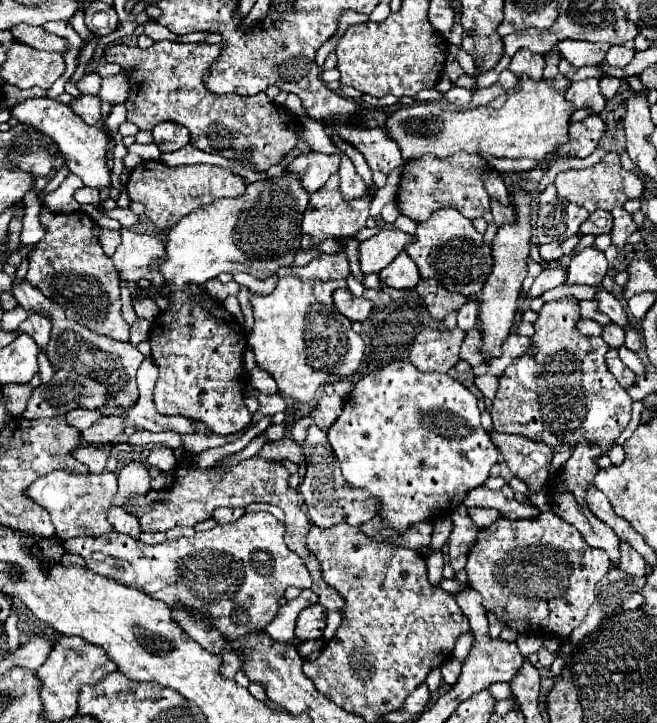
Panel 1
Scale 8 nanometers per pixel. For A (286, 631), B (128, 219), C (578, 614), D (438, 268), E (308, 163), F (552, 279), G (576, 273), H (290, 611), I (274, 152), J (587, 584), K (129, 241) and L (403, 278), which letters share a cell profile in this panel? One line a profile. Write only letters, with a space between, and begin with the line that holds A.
A H
B
C J
D
E
F
G
I
K
L

